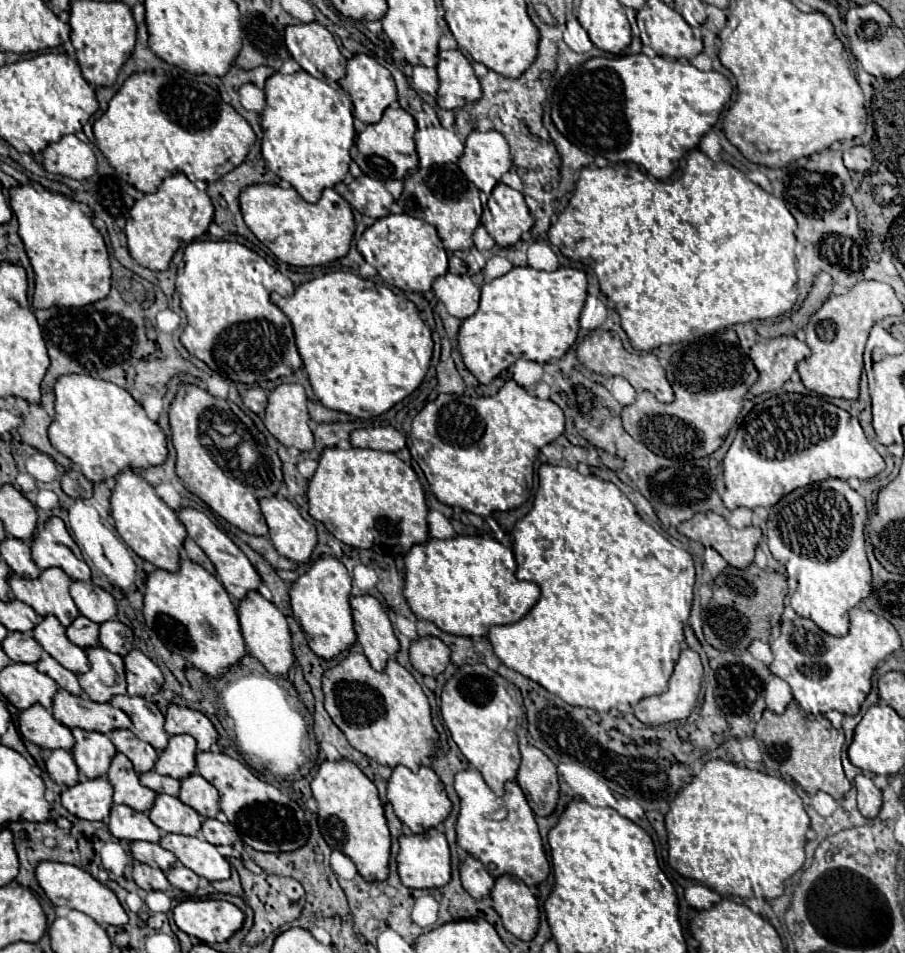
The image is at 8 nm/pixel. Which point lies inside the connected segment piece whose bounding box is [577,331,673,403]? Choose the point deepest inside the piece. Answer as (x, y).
(603, 353)

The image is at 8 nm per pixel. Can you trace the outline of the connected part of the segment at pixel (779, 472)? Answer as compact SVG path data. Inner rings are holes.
M795 373L784 384L783 390L786 393L757 403L747 413L723 459L727 487L723 505L725 503L725 507L731 509L727 522L735 529L752 526L748 524L748 518L758 518L757 515L768 518L765 507L775 505L783 495L797 487L831 477L871 479L885 469L883 457L869 443L859 421L847 413L851 411L849 401L811 397L818 395L809 391L801 381L795 382Z

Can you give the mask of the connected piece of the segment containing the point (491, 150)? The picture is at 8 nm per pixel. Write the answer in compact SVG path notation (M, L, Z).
M471 131L465 141L465 153L459 159L459 167L471 183L479 187L483 193L491 193L491 189L499 183L501 175L511 169L511 153L507 141L499 131Z

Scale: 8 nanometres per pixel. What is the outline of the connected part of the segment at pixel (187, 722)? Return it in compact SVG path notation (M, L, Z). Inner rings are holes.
M169 705L165 717L165 731L169 735L191 735L197 739L199 751L209 751L217 743L217 731L213 723L199 711L179 705Z

